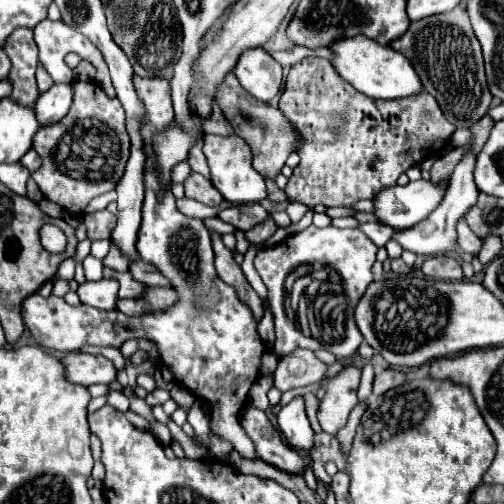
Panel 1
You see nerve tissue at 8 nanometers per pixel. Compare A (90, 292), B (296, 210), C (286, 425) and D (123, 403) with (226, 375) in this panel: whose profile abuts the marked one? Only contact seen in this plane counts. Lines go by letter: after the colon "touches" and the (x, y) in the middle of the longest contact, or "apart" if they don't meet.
A: touches (98, 308)
B: apart
C: apart
D: apart

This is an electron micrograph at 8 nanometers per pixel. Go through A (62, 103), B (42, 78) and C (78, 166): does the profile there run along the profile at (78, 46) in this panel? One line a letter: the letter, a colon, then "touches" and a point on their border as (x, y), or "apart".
A: touches (62, 83)
B: touches (47, 72)
C: touches (103, 90)

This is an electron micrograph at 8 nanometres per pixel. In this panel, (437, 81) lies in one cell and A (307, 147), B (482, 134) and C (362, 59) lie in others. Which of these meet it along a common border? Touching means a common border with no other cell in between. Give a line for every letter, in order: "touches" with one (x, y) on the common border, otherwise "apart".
A: touches (440, 108)
B: touches (479, 119)
C: touches (411, 65)

